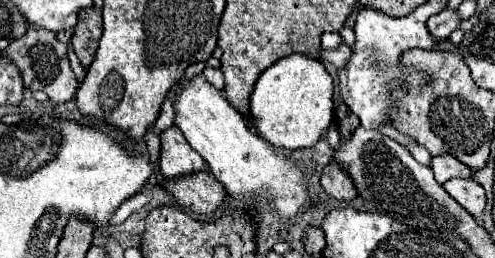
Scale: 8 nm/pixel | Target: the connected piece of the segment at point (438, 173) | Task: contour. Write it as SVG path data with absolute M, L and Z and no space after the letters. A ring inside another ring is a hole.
M442 154L442 156L432 158L430 168L432 168L438 184L444 184L450 178L470 178L472 176L472 170L468 166L464 166L462 162L458 162L450 154Z

